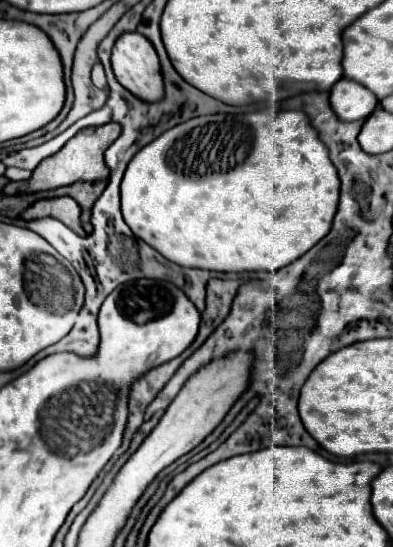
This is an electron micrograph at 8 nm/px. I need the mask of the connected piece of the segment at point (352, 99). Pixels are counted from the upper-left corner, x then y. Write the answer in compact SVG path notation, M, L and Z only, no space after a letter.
M341 78L331 88L329 102L331 102L331 108L337 114L337 118L345 120L345 122L363 120L377 106L377 98L373 96L373 92L369 92L365 86L353 82L349 78Z

